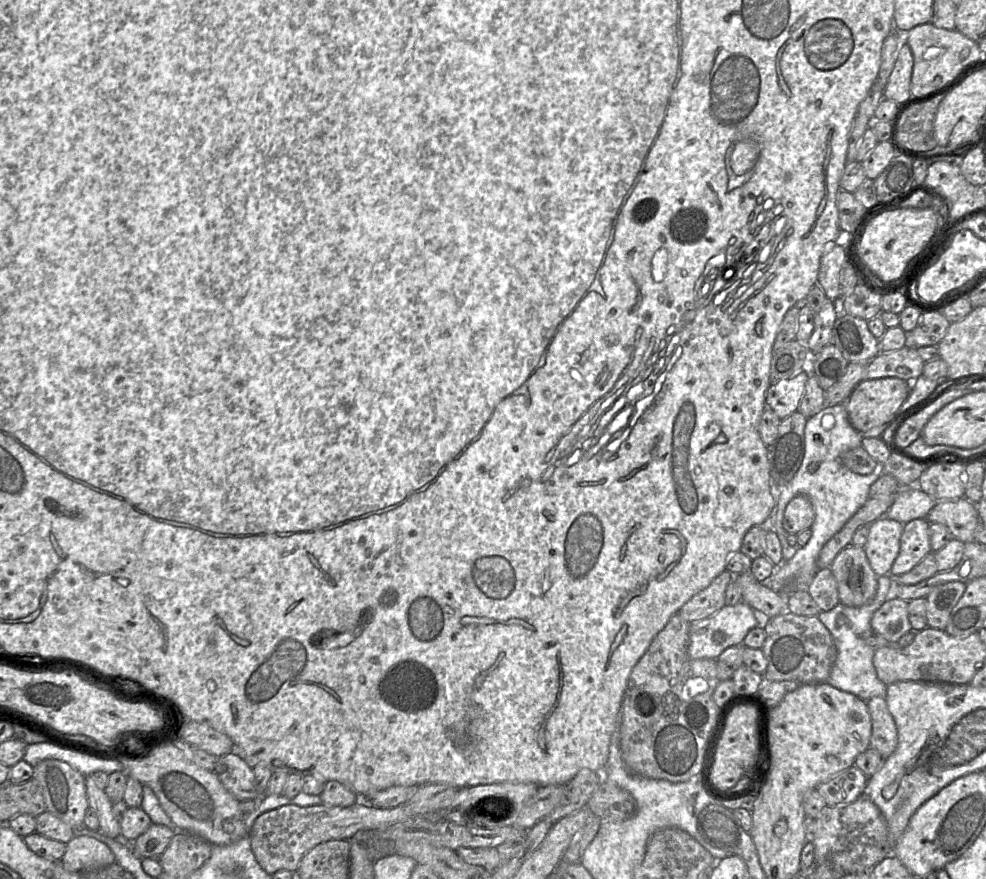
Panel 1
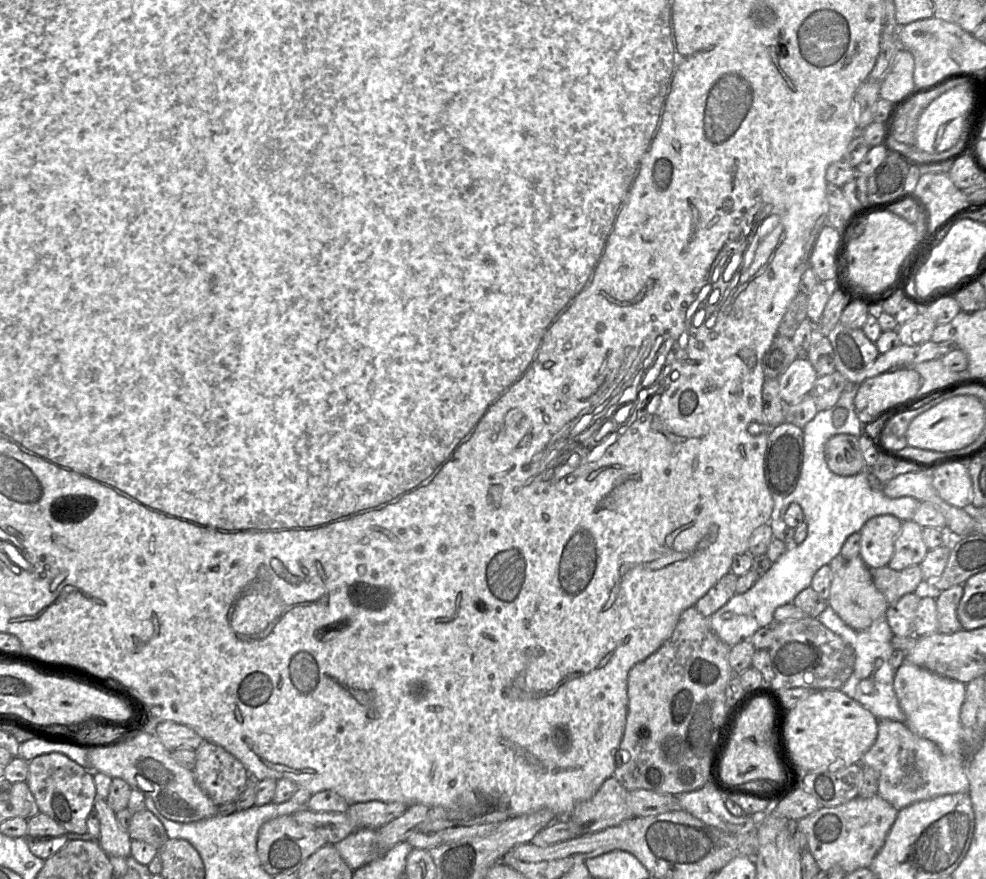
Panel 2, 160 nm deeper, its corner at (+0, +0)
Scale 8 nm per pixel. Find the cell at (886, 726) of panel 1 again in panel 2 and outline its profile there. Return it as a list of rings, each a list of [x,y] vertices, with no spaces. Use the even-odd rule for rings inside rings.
[[[888,719],[878,720],[877,737],[861,758],[861,765],[877,772],[877,794],[897,810],[937,796],[968,793],[965,763],[944,755],[935,743],[910,731],[904,722]]]

